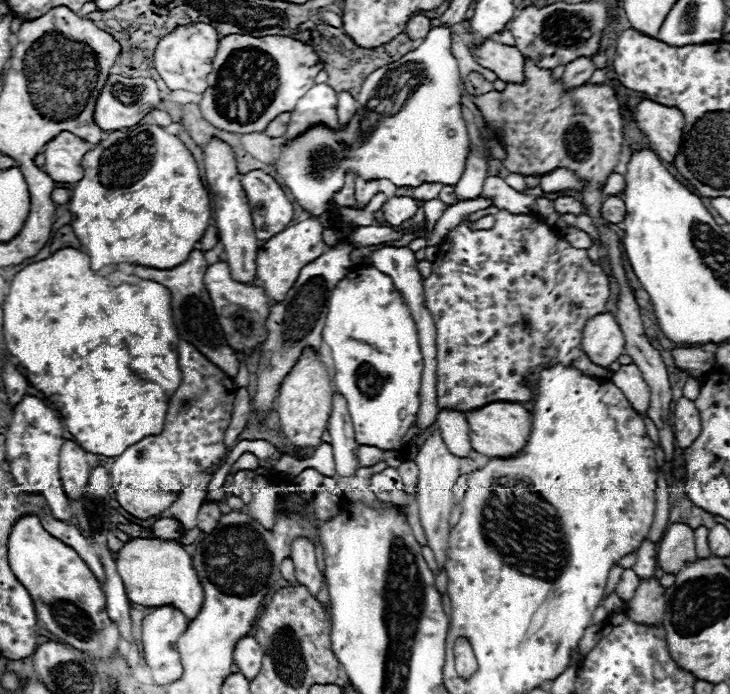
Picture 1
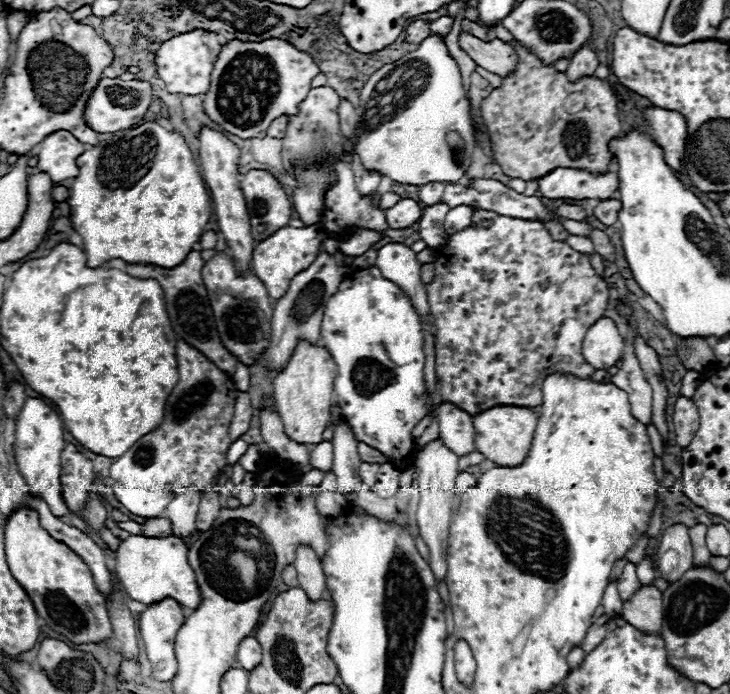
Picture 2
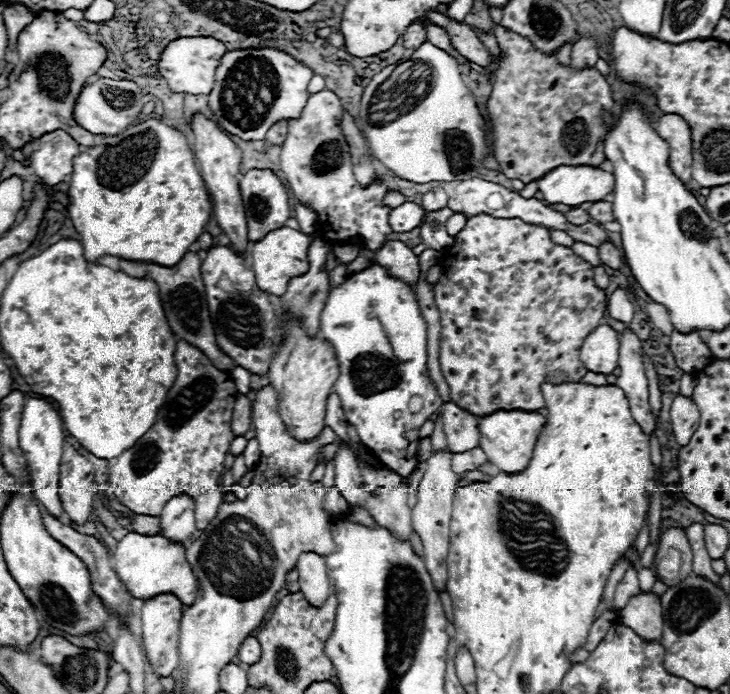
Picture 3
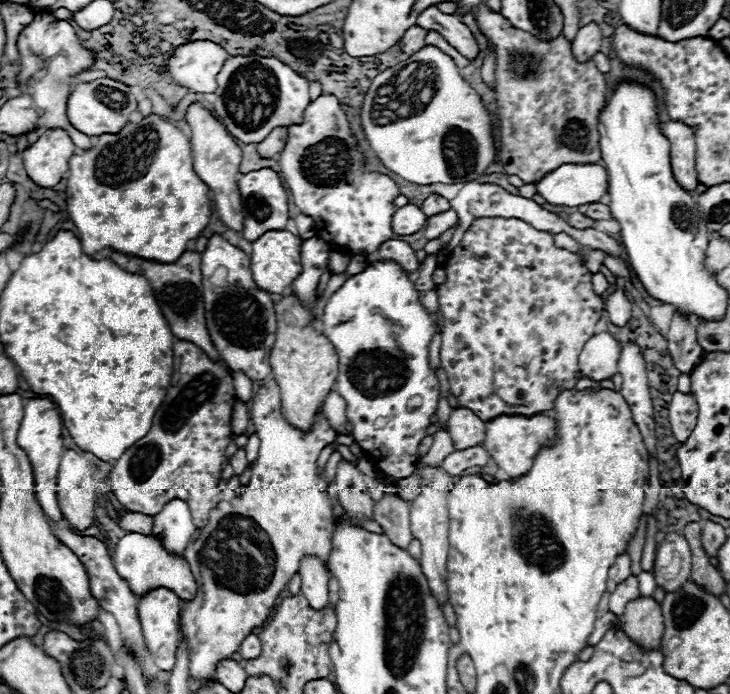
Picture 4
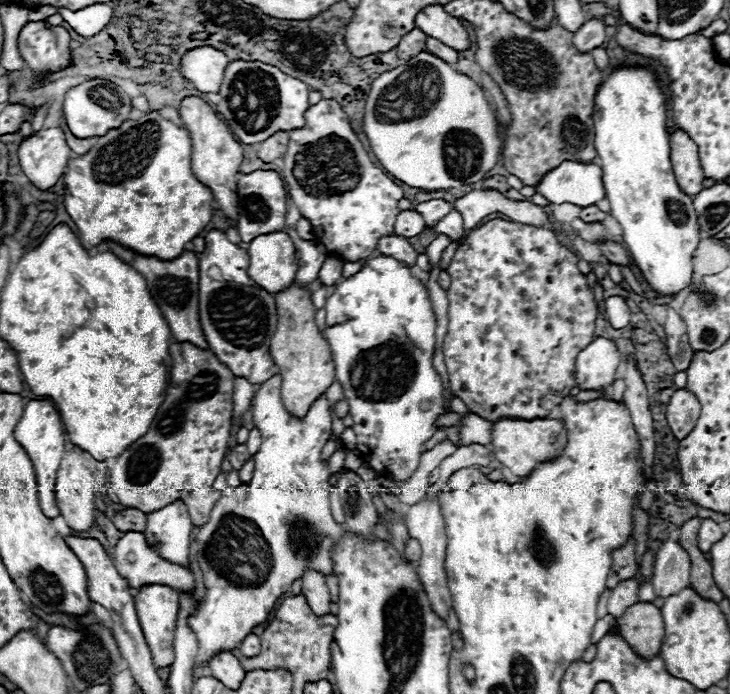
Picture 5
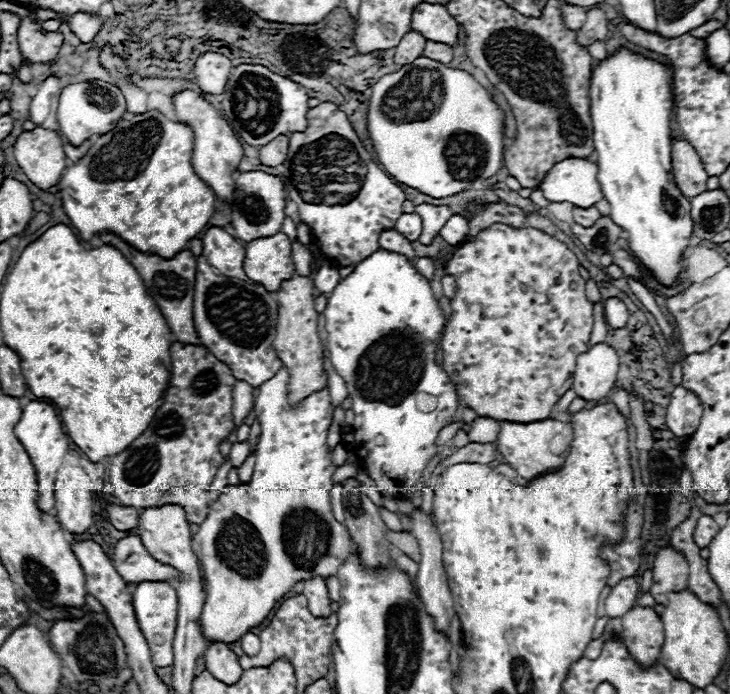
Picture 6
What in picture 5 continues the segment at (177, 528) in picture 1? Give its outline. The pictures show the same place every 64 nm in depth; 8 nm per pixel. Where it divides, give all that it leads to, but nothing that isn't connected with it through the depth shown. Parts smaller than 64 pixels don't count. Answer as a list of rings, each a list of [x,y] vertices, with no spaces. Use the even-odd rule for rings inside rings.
[[[132,508],[118,512],[112,522],[122,532],[144,532],[146,530],[146,514],[140,510],[132,510]]]

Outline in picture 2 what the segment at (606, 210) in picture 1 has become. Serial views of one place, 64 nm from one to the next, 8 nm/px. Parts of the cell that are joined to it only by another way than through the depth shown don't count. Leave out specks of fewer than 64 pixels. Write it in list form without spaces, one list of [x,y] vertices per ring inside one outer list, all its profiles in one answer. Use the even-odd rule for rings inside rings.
[[[608,198],[604,202],[600,202],[596,208],[594,208],[594,216],[602,222],[602,224],[614,224],[618,220],[618,212],[620,212],[620,200],[614,200],[614,198]]]

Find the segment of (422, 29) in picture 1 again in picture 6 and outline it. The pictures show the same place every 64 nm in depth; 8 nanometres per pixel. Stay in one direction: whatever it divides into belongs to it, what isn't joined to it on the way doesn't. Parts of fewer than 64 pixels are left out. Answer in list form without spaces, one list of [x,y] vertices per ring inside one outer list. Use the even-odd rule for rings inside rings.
[[[408,32],[400,44],[394,48],[396,54],[394,54],[394,62],[404,66],[404,64],[410,64],[414,62],[418,56],[422,56],[424,52],[424,44],[426,44],[426,38],[420,34],[420,32]]]

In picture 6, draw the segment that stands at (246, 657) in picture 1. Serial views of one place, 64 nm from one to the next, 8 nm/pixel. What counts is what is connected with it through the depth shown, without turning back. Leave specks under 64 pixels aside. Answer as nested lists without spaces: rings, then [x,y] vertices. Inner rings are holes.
[[[252,632],[244,634],[244,636],[240,638],[240,644],[242,644],[242,650],[244,650],[246,656],[256,656],[258,650],[260,650],[260,640],[258,640],[258,636],[252,634]]]

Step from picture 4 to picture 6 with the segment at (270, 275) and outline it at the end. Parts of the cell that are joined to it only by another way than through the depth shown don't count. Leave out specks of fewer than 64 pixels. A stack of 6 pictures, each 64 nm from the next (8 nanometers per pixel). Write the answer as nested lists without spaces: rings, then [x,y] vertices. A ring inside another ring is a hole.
[[[278,232],[248,242],[244,270],[250,280],[260,282],[268,292],[276,292],[284,280],[294,276],[290,238]]]

